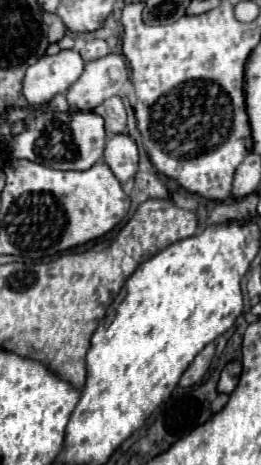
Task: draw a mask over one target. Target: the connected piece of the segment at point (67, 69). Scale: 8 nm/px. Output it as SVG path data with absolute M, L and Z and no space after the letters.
M60 51L58 55L44 55L34 65L26 69L24 81L22 81L22 97L28 105L40 105L54 97L56 93L64 93L80 75L84 69L84 59L78 55L78 51Z

